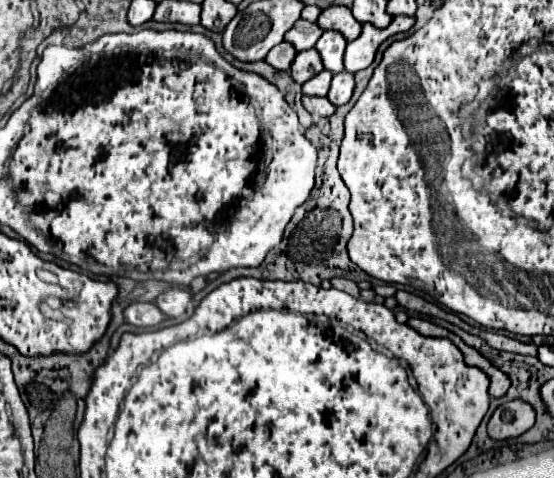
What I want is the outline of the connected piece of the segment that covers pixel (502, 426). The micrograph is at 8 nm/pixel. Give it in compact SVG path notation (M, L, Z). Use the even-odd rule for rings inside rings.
M510 400L496 408L488 422L488 434L494 440L506 440L524 434L536 422L536 412L524 400Z

